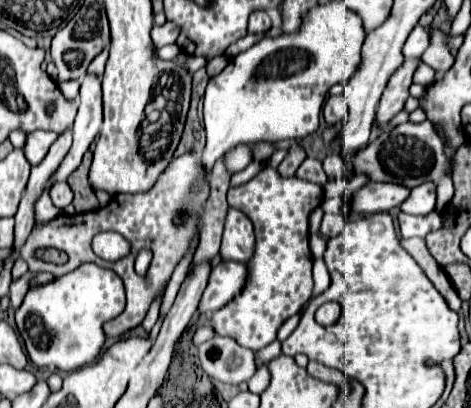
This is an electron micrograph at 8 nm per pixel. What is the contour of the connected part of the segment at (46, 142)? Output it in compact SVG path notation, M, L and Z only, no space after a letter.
M30 132L28 138L26 138L26 148L24 148L24 154L26 154L28 162L32 166L40 164L42 158L46 156L50 144L54 144L56 138L58 138L56 132Z

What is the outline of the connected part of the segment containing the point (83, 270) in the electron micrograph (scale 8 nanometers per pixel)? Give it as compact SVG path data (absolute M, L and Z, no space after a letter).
M82 264L46 286L30 288L22 306L16 310L16 326L36 366L54 366L72 372L98 360L106 342L102 326L114 316L120 316L124 306L126 290L122 278L98 264Z

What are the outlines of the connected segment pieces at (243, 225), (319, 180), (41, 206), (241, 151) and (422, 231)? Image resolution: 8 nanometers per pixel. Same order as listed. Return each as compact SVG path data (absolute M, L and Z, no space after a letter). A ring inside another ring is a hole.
M230 208L226 216L226 228L224 228L222 248L220 248L222 260L246 264L246 260L250 260L254 254L254 246L256 246L256 238L254 238L250 218L240 210Z
M306 158L300 168L296 170L296 178L302 178L302 180L310 180L310 182L316 182L320 186L326 184L326 174L322 170L322 162L316 160L316 158Z
M48 190L38 198L38 204L34 206L36 208L36 222L46 222L46 220L52 220L54 216L58 216L62 210L58 210L52 200L48 198Z
M244 144L226 152L226 166L230 166L232 174L244 170L248 164L250 164L250 148L246 148Z
M430 212L426 216L412 216L412 214L398 214L398 224L400 224L400 234L402 238L412 238L412 236L426 236L432 230L438 230L442 226L442 216L440 212Z

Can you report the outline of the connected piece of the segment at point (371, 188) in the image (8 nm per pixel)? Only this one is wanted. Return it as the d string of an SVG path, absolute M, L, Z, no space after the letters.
M370 180L364 188L354 192L352 212L360 212L360 214L388 212L400 206L408 196L410 190L402 184L386 184L386 182Z

